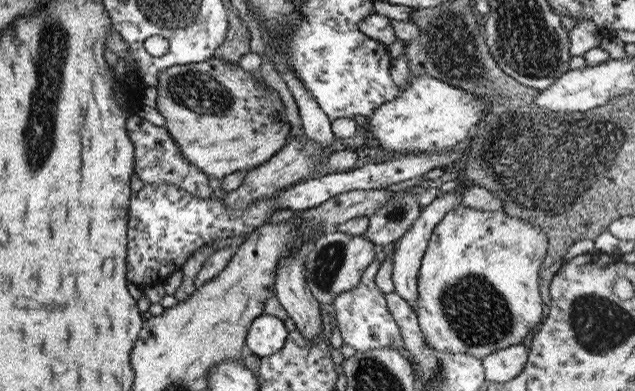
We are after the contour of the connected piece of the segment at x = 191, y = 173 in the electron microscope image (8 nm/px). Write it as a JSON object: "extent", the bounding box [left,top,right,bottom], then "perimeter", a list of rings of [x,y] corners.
{"extent":[126,114,214,199],"perimeter":[[[131,114],[126,121],[126,134],[133,142],[134,171],[138,173],[142,182],[152,184],[168,181],[168,183],[178,185],[178,187],[182,187],[196,197],[200,197],[200,199],[210,197],[210,194],[214,192],[214,188],[210,186],[210,175],[186,160],[166,127],[156,126],[137,114]]]}

